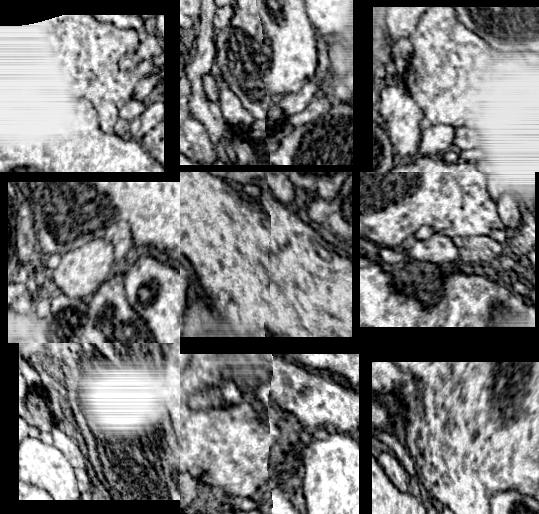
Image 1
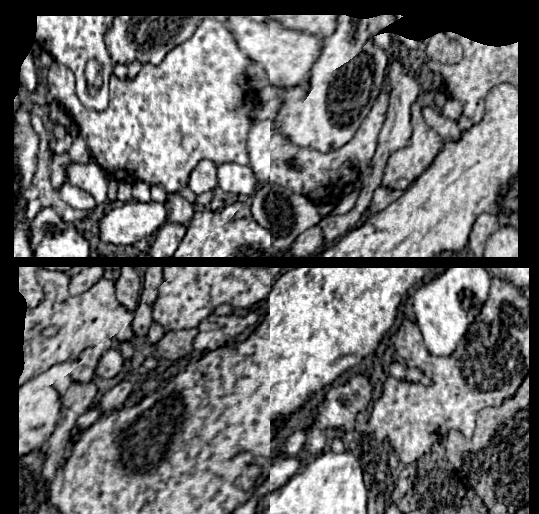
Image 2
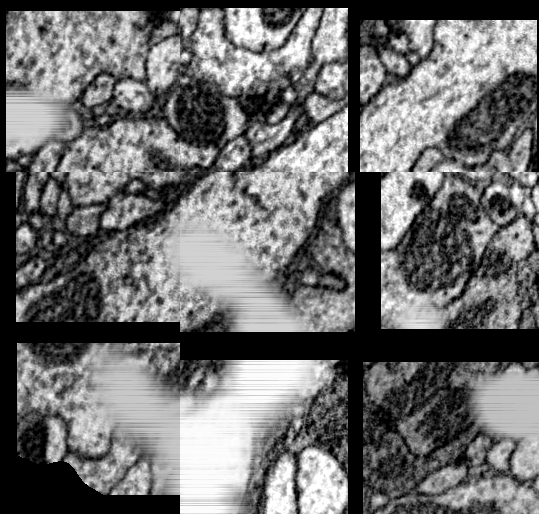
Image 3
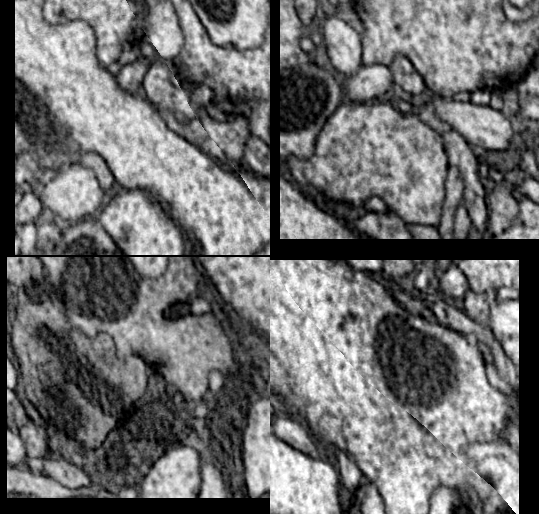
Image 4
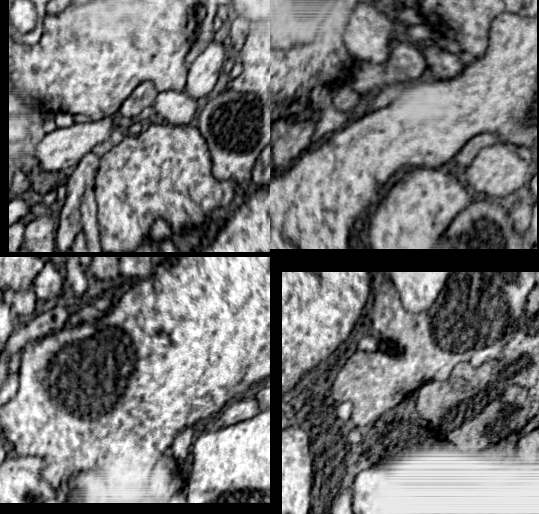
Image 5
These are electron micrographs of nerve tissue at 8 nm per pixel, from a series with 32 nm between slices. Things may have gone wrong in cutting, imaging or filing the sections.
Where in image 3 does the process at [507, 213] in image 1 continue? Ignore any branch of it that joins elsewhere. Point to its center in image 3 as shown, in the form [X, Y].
[49, 194]

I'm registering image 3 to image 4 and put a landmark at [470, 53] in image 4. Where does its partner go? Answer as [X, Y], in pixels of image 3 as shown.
[38, 64]

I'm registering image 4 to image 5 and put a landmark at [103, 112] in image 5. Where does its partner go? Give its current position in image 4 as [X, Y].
[441, 88]

